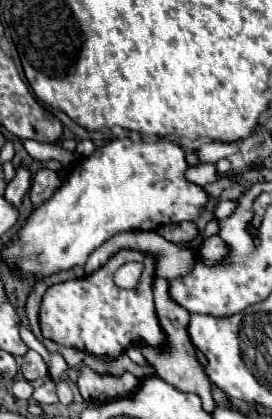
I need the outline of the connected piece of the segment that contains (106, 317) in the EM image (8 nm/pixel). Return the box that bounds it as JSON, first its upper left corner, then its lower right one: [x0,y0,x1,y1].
[41,250,165,358]

